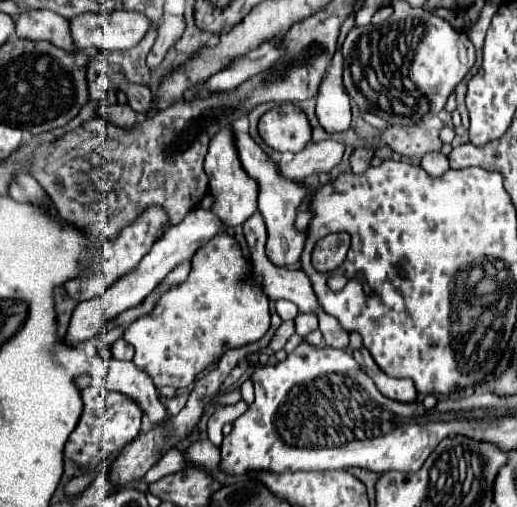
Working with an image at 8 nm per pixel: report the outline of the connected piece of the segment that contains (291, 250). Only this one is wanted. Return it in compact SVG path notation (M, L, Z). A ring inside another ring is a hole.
M234 130L234 144L236 144L236 152L238 152L238 160L240 160L242 168L254 180L258 180L258 184L260 184L258 210L262 212L266 228L268 228L268 242L266 242L268 258L276 266L288 266L288 264L298 262L300 254L302 254L302 248L304 248L306 232L296 232L294 230L294 218L296 218L298 204L306 196L306 188L302 186L302 182L288 182L288 180L280 178L278 170L276 170L276 164L262 152L262 148L250 138L250 134Z

